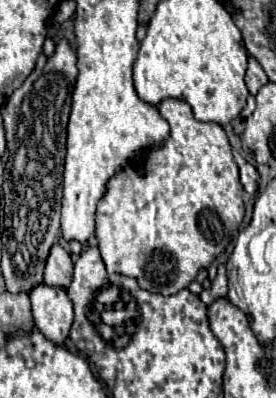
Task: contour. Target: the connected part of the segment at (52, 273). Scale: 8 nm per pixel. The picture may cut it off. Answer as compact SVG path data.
M54 244L50 250L50 256L46 260L46 272L44 272L44 282L50 286L58 288L68 288L72 280L72 258L70 254L60 246Z

